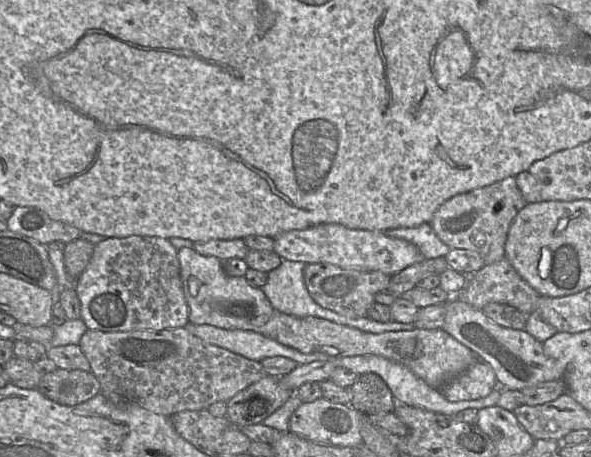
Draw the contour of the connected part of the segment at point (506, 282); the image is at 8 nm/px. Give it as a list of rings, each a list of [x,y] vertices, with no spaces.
[[[504,258],[498,262],[486,264],[480,270],[468,275],[463,289],[451,297],[463,301],[476,309],[482,309],[488,303],[502,303],[513,306],[528,315],[535,311],[540,294]]]

